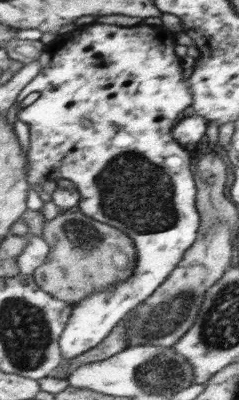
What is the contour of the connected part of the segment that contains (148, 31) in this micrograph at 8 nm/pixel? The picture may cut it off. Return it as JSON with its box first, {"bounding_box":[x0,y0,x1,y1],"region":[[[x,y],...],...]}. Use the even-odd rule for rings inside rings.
{"bounding_box":[17,22,201,359],"region":[[[93,22],[90,25],[85,25],[83,30],[79,32],[73,32],[71,38],[67,38],[65,42],[57,44],[47,44],[45,46],[46,56],[42,59],[41,72],[23,91],[19,92],[17,98],[17,118],[21,122],[25,122],[29,126],[29,134],[31,135],[29,144],[28,156],[28,173],[26,179],[28,184],[36,187],[37,189],[42,186],[43,182],[49,182],[49,180],[71,180],[75,188],[79,191],[79,212],[91,218],[99,223],[105,223],[113,228],[122,230],[126,235],[133,239],[135,246],[137,246],[137,258],[135,265],[135,272],[123,282],[118,282],[114,288],[109,288],[103,292],[92,292],[87,298],[84,298],[81,302],[73,304],[71,316],[68,318],[66,327],[63,329],[59,339],[59,346],[61,348],[61,357],[65,359],[73,359],[87,351],[91,351],[99,343],[102,343],[113,330],[113,327],[130,311],[143,301],[147,300],[151,294],[153,294],[165,279],[171,274],[171,271],[183,260],[185,251],[196,241],[198,238],[198,231],[201,226],[201,218],[196,208],[196,195],[197,187],[195,186],[195,179],[193,179],[193,173],[189,170],[191,166],[190,152],[183,148],[181,145],[175,142],[172,137],[172,128],[177,124],[177,118],[179,114],[183,114],[186,108],[189,108],[193,104],[193,95],[191,95],[191,89],[189,89],[189,80],[183,80],[183,72],[181,63],[182,59],[175,55],[176,39],[175,33],[172,30],[167,29],[163,25],[146,25],[139,24],[132,27],[125,27],[119,25],[111,25]],[[32,92],[39,92],[38,100],[35,100],[31,106],[27,108],[20,108],[21,102]]]}

